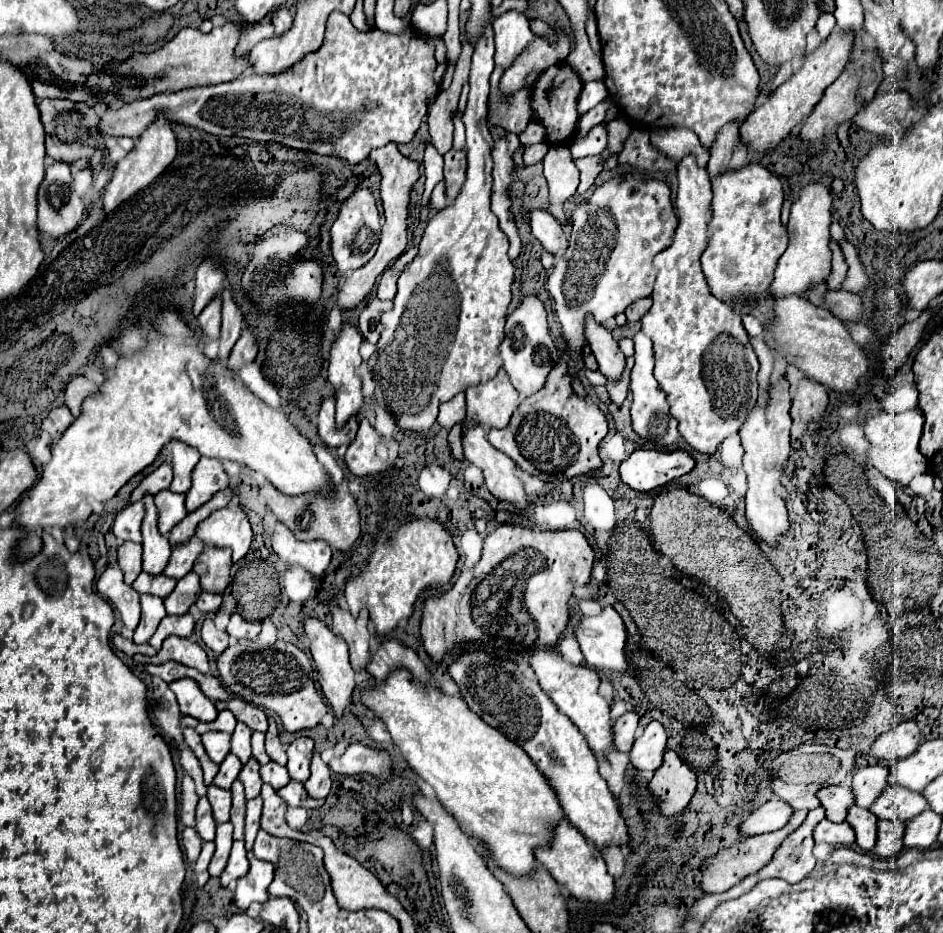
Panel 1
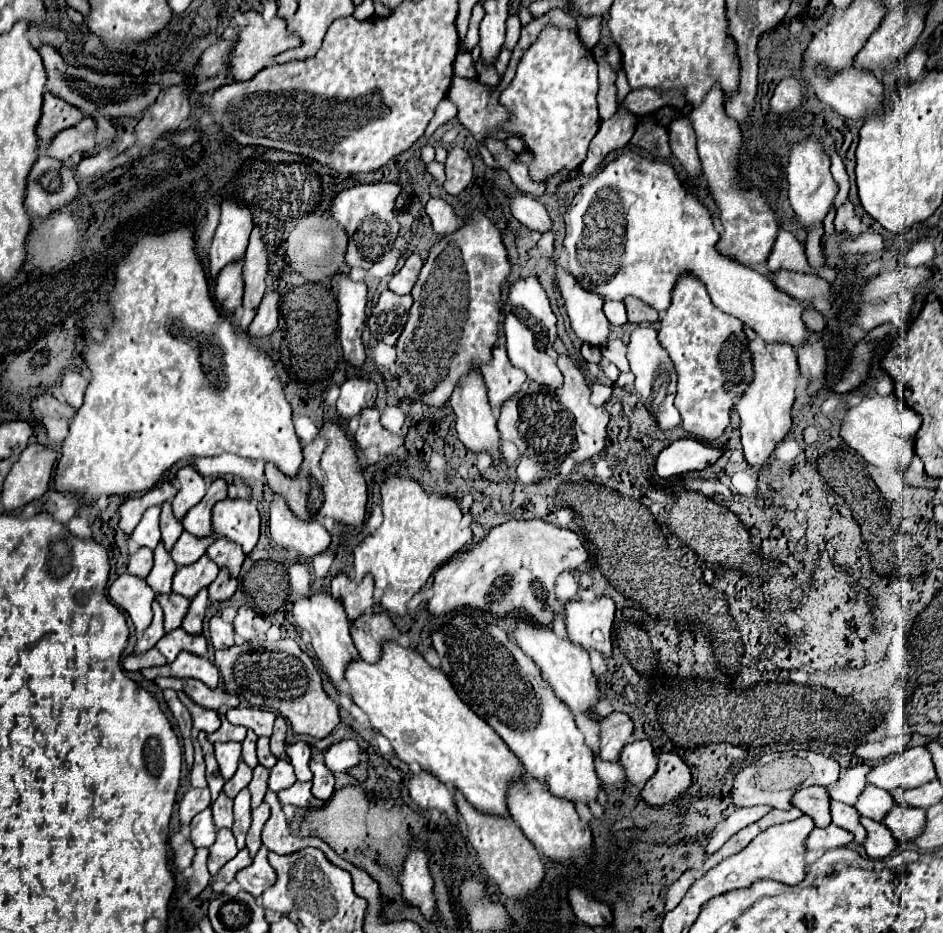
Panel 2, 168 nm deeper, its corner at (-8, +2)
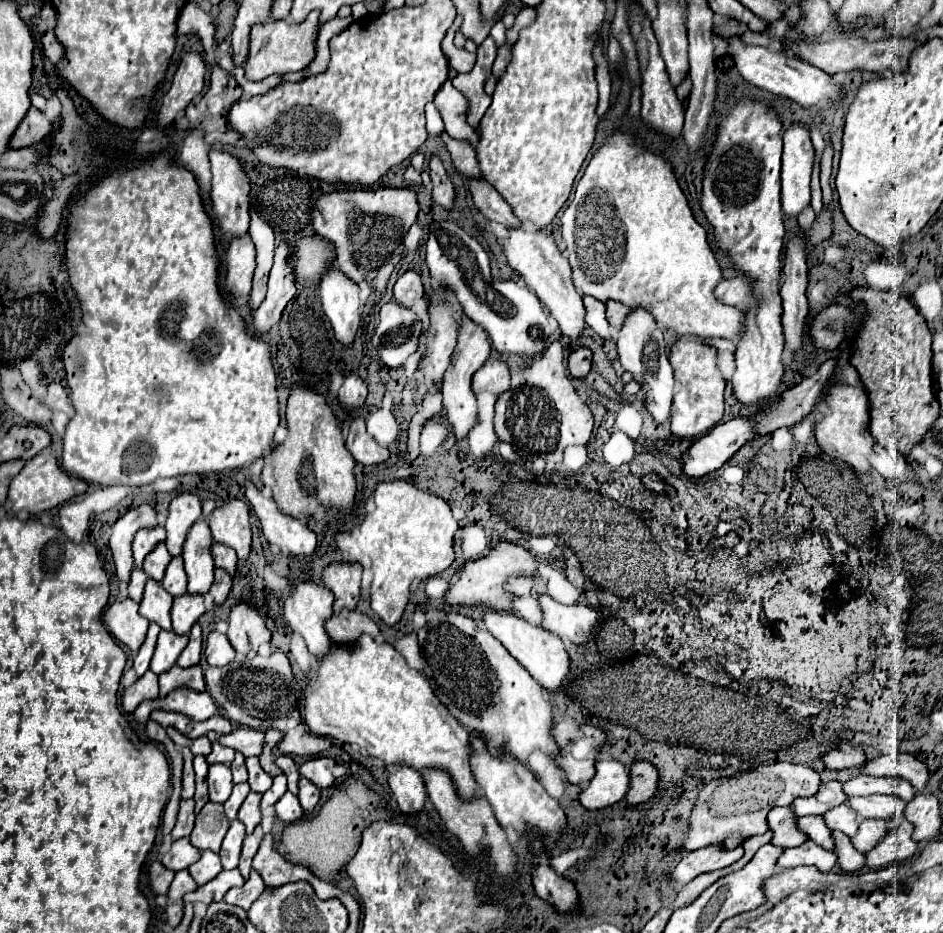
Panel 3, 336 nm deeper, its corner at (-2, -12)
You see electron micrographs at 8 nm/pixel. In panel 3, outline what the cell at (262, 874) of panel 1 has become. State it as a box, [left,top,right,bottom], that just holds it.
[225,870,265,910]

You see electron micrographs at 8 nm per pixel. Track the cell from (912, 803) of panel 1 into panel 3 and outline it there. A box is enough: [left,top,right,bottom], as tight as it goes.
[823,804,861,836]

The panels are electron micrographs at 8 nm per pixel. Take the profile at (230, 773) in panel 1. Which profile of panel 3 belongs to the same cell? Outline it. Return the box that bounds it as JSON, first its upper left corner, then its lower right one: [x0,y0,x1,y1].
[223,782,249,820]

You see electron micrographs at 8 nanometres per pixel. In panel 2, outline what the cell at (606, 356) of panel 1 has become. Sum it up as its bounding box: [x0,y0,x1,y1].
[557,266,611,348]

